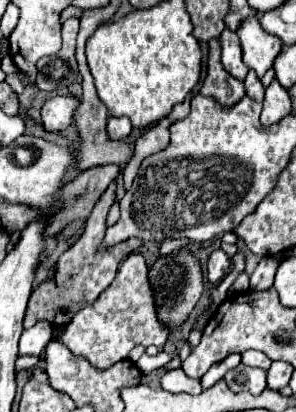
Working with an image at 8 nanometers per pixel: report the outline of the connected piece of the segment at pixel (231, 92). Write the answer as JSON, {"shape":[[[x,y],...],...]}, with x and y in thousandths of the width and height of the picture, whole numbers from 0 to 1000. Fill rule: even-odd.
{"shape":[[[709,97],[709,126],[703,126],[703,180],[696,194],[676,214],[682,233],[709,233],[723,243],[736,243],[743,257],[777,262],[791,257],[804,243],[818,243],[831,233],[824,223],[824,204],[811,194],[797,194],[791,184],[777,184],[743,150],[743,102],[736,97]]]}

